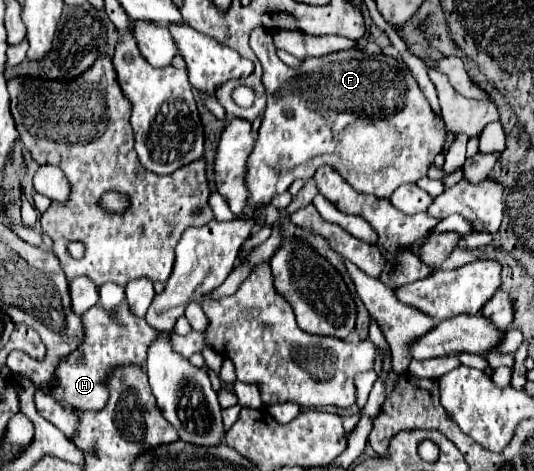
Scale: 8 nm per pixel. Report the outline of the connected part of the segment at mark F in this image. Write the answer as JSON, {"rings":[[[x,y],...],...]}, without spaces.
{"rings":[[[261,34],[261,38],[251,38],[251,48],[263,66],[263,86],[267,94],[267,108],[263,112],[259,136],[253,152],[247,158],[247,204],[239,220],[253,218],[257,224],[265,224],[265,206],[273,196],[283,194],[297,178],[313,178],[315,170],[329,164],[335,172],[339,172],[347,184],[351,184],[357,192],[373,194],[377,198],[389,198],[401,184],[417,182],[427,176],[429,166],[435,156],[443,152],[447,132],[443,120],[433,114],[427,98],[419,90],[415,78],[407,70],[407,66],[379,52],[369,54],[357,48],[333,52],[323,58],[307,58],[303,60],[301,70],[293,70],[283,64],[275,54],[275,44],[271,34]]]}

